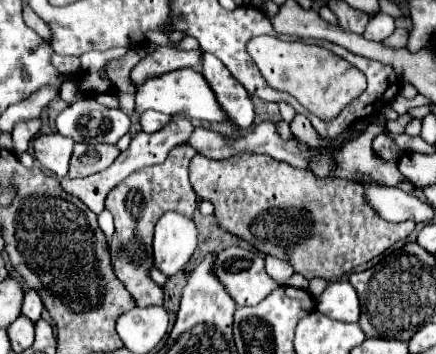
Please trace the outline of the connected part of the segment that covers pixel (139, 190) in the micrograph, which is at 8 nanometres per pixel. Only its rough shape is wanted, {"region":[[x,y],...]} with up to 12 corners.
{"region":[[173,147],[161,165],[113,187],[113,269],[139,307],[163,305],[149,279],[153,227],[167,211],[193,217],[187,167]]}

